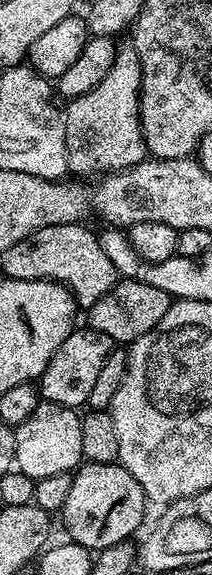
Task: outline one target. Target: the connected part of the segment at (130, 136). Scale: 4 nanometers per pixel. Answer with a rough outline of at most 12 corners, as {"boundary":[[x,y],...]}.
{"boundary":[[117,43],[112,72],[64,106],[69,173],[147,161],[142,69]]}

